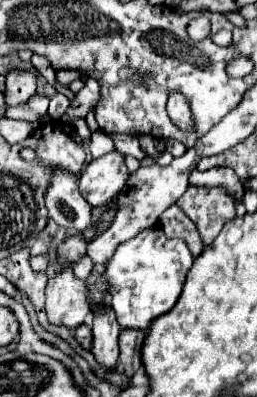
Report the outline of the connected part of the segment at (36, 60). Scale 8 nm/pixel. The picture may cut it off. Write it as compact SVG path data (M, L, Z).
M33 54L33 58L31 58L31 64L47 78L47 82L57 90L57 92L61 92L61 94L65 94L68 98L69 103L71 104L75 98L75 94L69 90L69 86L63 86L63 84L59 84L57 82L57 78L55 78L55 68L49 64L49 60L45 58L45 56L39 56L39 54Z

